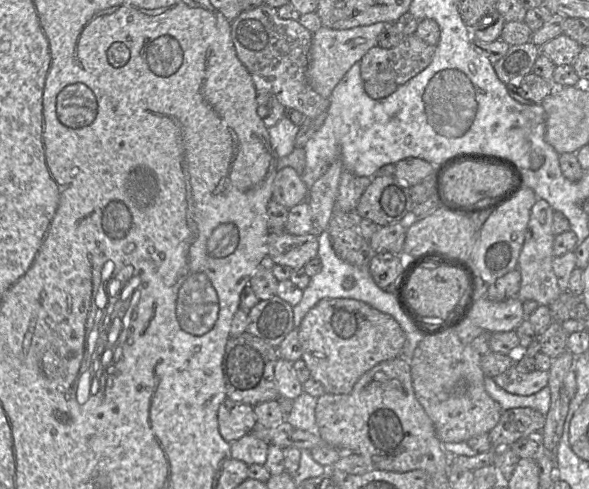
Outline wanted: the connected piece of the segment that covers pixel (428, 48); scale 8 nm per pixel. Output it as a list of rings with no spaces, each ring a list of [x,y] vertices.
[[[415,34],[408,36],[394,48],[375,46],[359,62],[362,80],[403,85],[430,65],[435,47]]]

